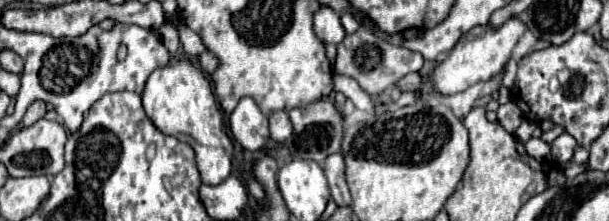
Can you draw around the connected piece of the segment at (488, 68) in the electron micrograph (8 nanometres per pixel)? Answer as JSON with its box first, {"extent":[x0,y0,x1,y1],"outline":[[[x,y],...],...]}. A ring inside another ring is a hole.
{"extent":[432,17,526,95],"outline":[[[510,17],[498,29],[494,29],[492,25],[478,25],[466,35],[462,35],[462,39],[452,49],[452,53],[432,71],[432,83],[436,91],[442,95],[454,95],[478,81],[488,81],[496,73],[500,73],[504,65],[510,61],[512,49],[518,43],[518,39],[524,35],[524,31],[526,25],[518,17]]]}

